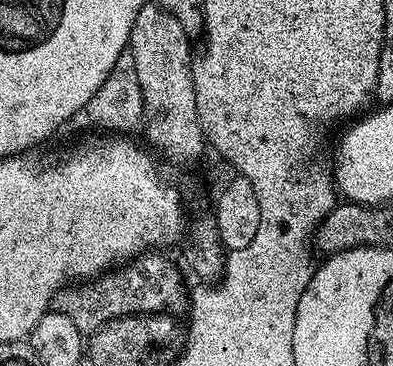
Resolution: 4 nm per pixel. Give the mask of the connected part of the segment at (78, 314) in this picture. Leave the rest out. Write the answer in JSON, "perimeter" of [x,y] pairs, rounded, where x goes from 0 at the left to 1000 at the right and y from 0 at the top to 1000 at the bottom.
{"perimeter":[[[374,686],[341,705],[338,713],[328,716],[318,730],[293,732],[288,740],[260,749],[257,757],[247,762],[232,762],[216,773],[201,776],[196,784],[170,784],[155,798],[150,798],[142,814],[142,844],[145,852],[168,855],[183,872],[183,883],[193,883],[193,893],[214,915],[226,915],[239,907],[242,899],[249,899],[265,883],[275,883],[288,866],[318,866],[323,861],[369,861],[374,855],[427,855],[435,861],[455,861],[453,855],[471,858],[478,844],[478,779],[471,779],[463,770],[463,757],[453,749],[453,735],[430,713],[422,702],[410,702],[410,689],[402,686]]]}

